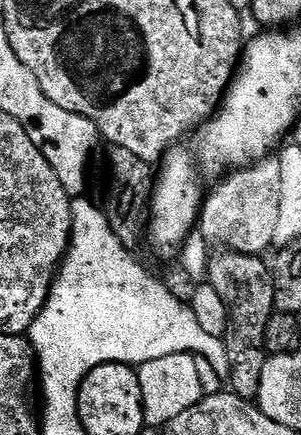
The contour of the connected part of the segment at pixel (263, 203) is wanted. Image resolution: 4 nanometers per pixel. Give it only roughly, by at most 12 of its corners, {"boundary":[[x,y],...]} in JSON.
{"boundary":[[280,161],[234,169],[204,199],[210,247],[264,255],[279,224]]}

